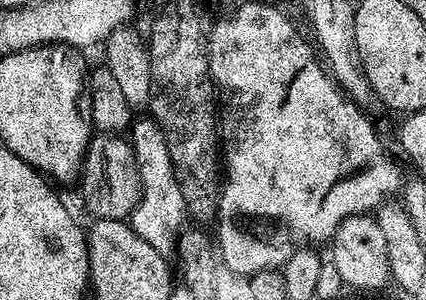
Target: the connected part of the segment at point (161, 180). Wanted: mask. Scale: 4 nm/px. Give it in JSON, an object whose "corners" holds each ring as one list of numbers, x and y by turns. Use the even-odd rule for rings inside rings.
{"corners":[[153,119,145,120,135,120,128,130,128,140,136,155,142,184,142,195,130,213,128,224,136,231,136,235,140,235,140,239,144,239,144,243,151,245,162,258,170,259,175,256,179,234,184,229,182,224,188,221,188,214,184,195,180,195,180,185,176,183,174,164,168,155,166,133,160,131]]}

